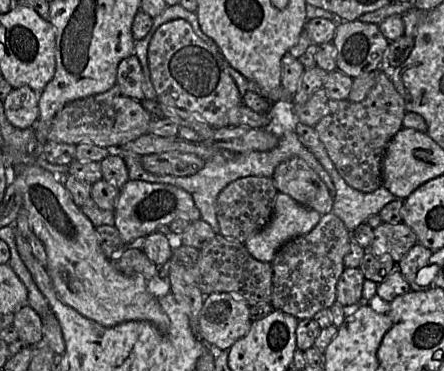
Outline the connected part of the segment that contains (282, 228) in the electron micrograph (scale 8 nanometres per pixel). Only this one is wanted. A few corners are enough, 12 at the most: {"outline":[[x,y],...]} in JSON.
{"outline":[[277,192],[270,222],[244,245],[272,263],[321,216]]}

